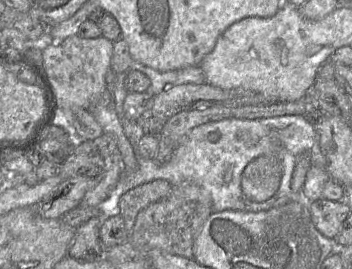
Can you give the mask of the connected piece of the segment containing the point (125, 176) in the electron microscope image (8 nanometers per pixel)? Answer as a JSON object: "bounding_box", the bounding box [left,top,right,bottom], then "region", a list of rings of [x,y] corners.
{"bounding_box":[107,71,326,212],"region":[[[128,71],[117,73],[113,85],[107,85],[115,105],[116,113],[121,121],[125,136],[131,143],[138,161],[138,167],[132,173],[124,171],[117,183],[115,196],[156,179],[168,181],[172,186],[183,182],[192,182],[204,188],[211,196],[213,212],[236,210],[259,212],[271,209],[293,201],[291,190],[292,175],[297,164],[298,156],[306,151],[310,153],[311,166],[326,169],[326,159],[319,147],[319,136],[314,122],[304,115],[281,115],[257,119],[227,118],[211,121],[194,127],[176,146],[171,159],[165,164],[158,164],[154,159],[144,159],[139,156],[138,144],[144,135],[142,127],[136,121],[125,117],[124,100],[129,93],[126,89]]]}

